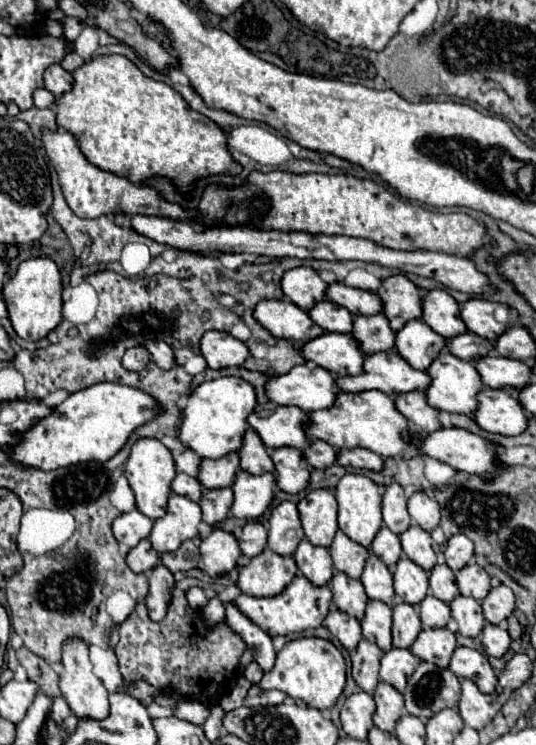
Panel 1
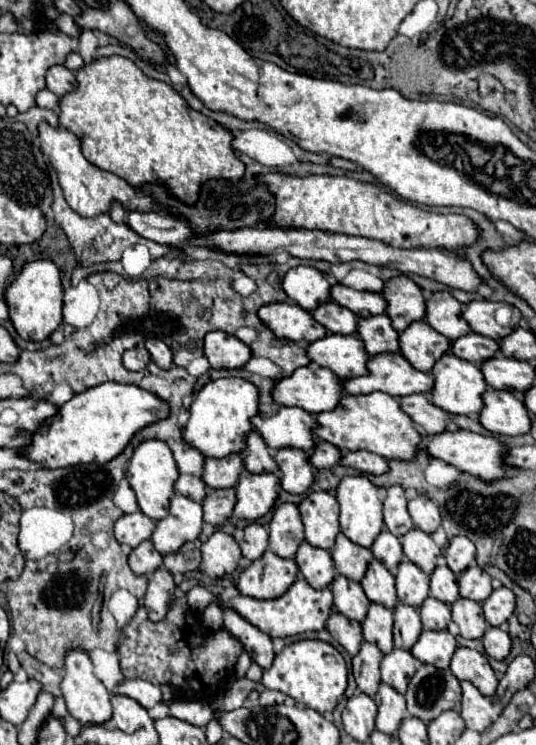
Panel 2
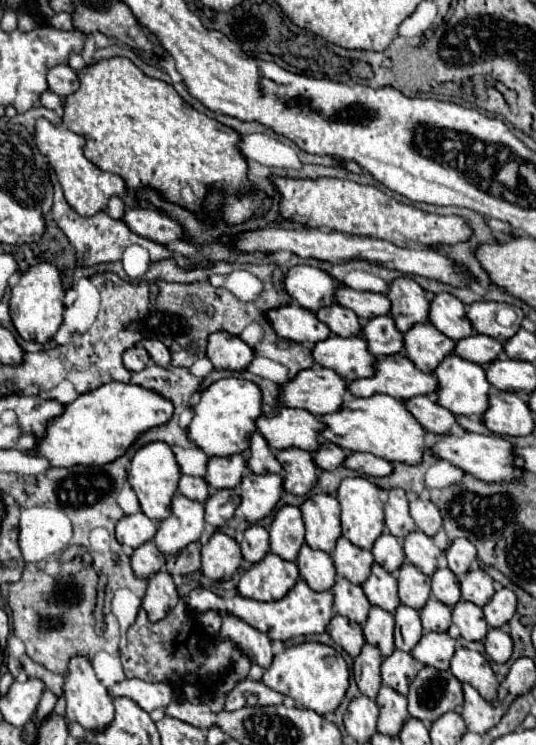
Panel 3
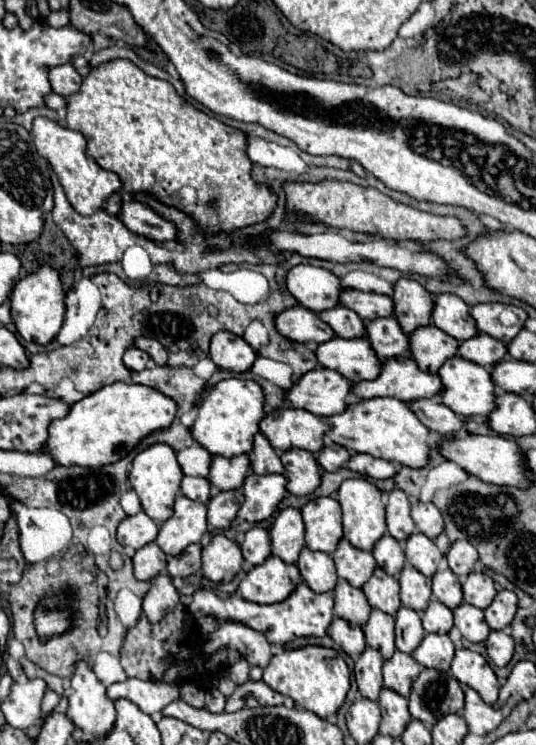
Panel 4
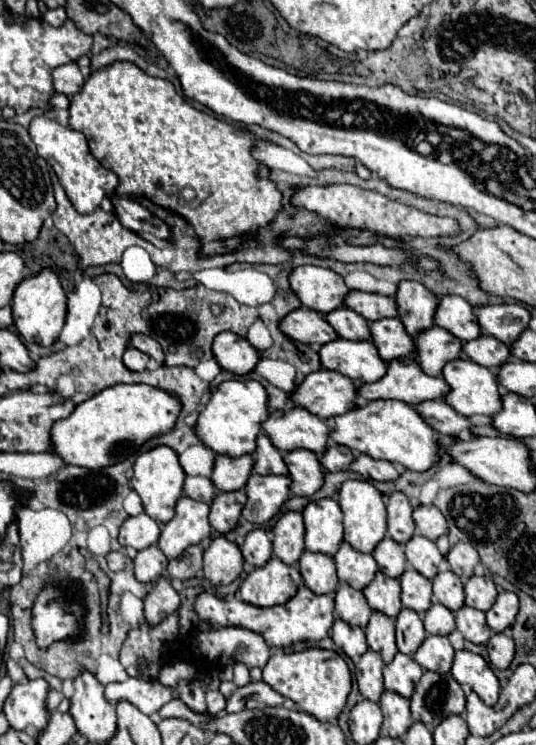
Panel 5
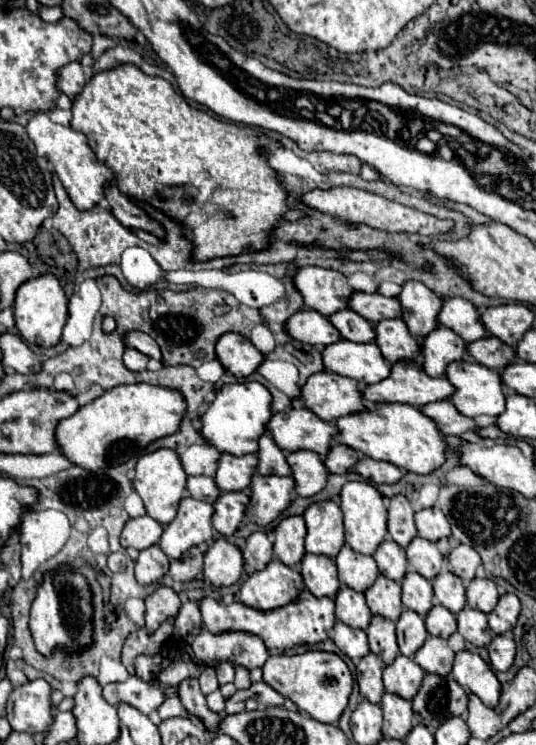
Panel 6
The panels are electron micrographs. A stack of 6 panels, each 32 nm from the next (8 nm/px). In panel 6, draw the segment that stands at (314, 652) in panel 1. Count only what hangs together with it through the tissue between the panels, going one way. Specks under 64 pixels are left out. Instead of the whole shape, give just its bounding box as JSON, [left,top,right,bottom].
[262,650,354,724]

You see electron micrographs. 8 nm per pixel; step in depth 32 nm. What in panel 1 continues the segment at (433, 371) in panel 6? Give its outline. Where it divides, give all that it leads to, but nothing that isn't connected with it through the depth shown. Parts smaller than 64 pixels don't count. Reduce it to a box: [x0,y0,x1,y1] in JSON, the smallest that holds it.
[396,320,446,370]

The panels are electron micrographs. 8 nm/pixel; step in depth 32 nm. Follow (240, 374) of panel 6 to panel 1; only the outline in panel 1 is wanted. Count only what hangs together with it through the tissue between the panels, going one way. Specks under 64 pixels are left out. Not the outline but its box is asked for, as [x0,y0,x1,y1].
[202,332,250,368]

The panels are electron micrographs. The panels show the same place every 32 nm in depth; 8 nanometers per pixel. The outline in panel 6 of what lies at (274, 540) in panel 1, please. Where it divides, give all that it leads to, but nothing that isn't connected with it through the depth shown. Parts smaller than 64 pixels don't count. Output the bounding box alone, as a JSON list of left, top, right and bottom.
[274,516,306,568]

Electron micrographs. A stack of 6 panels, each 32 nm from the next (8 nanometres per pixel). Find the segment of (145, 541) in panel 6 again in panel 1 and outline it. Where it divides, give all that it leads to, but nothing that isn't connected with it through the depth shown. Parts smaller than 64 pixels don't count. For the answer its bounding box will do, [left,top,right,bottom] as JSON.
[112,510,154,548]

